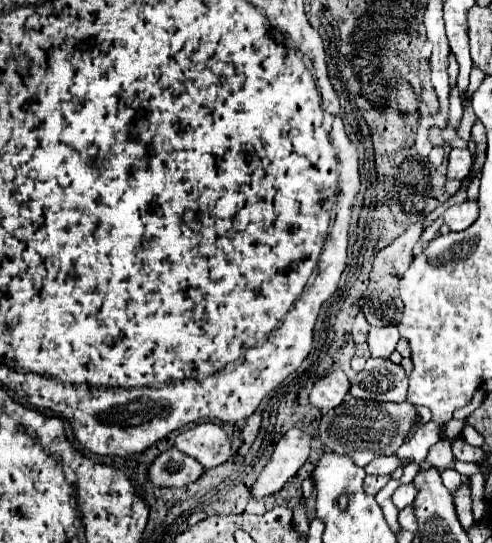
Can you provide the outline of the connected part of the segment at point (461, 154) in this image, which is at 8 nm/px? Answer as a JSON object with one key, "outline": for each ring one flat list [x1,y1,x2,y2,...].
{"outline":[[452,148,448,158,448,178,462,180,472,166,472,154,466,148]]}

